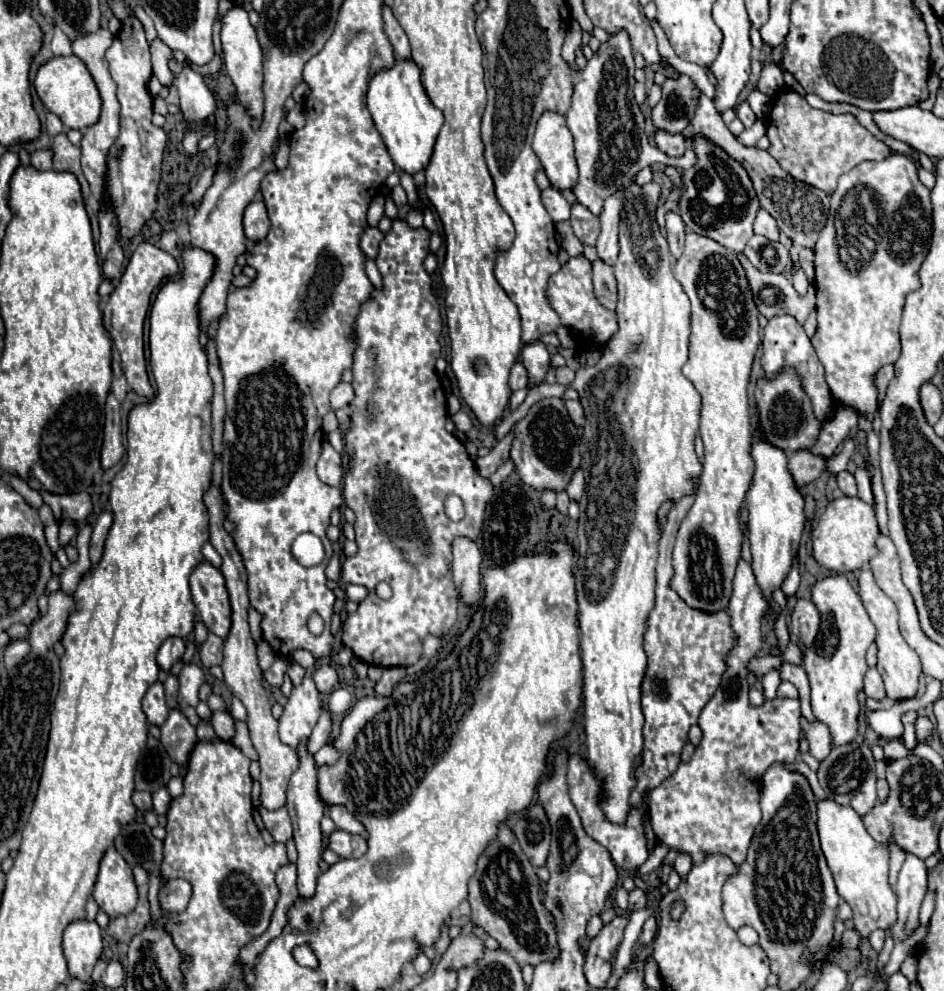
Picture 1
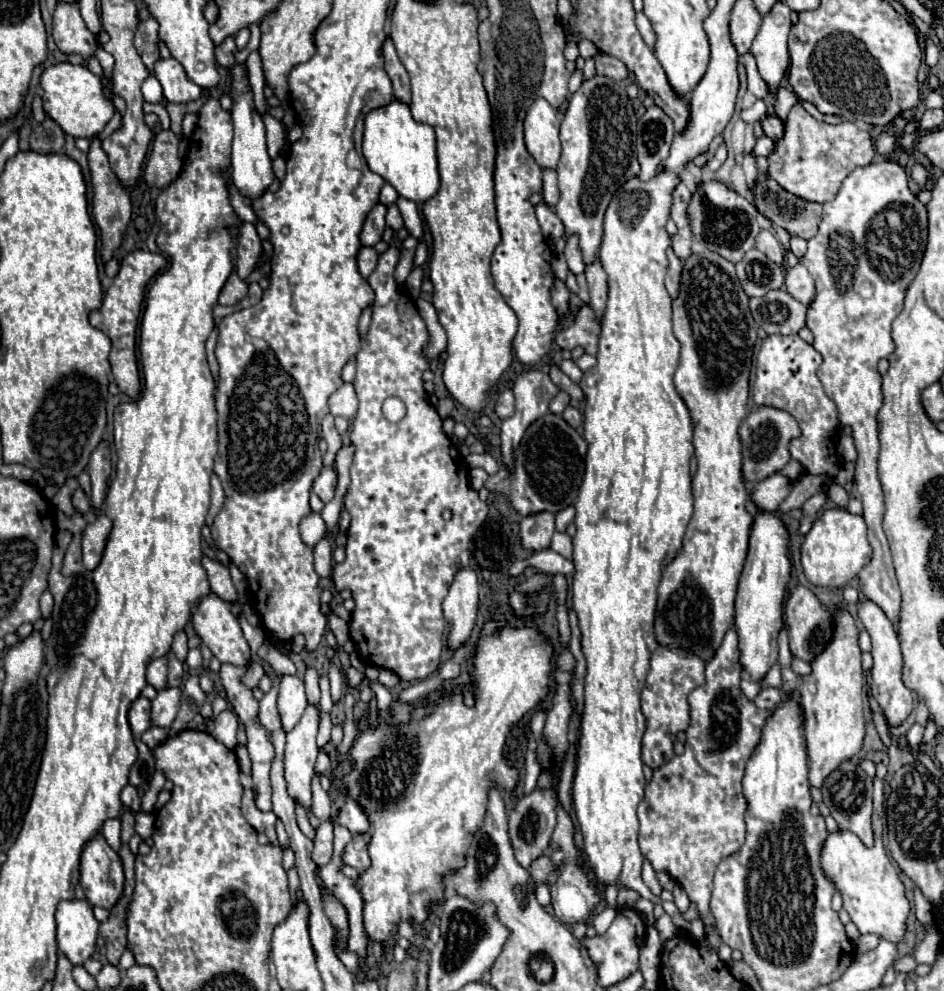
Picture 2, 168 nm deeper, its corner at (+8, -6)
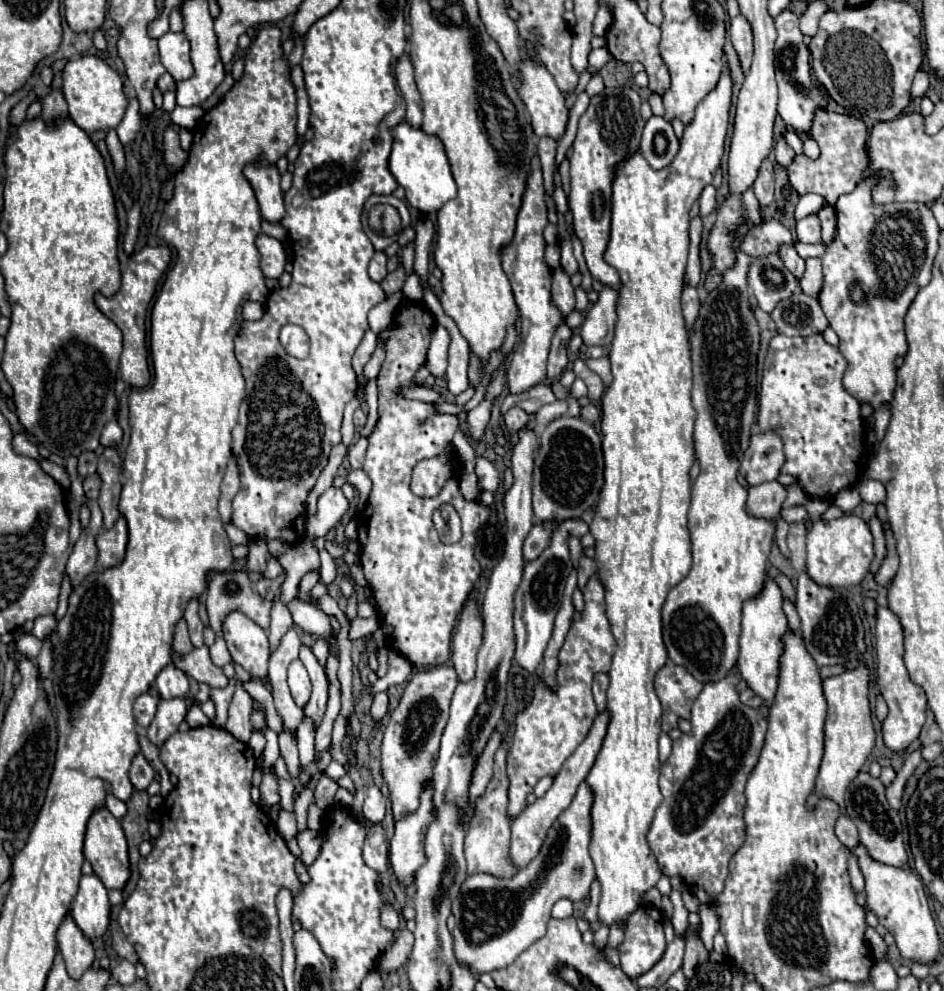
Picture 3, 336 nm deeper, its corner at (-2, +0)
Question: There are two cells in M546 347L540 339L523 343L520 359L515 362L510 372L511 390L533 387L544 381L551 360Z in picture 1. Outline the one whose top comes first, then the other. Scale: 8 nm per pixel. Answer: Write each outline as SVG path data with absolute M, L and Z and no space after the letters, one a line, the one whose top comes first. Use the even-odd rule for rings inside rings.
M542 340L523 343L520 359L529 374L529 387L542 383L549 370L551 355Z
M518 359L518 361L515 362L514 367L511 369L509 386L513 391L529 386L528 370L526 370L526 366L521 362L521 359Z

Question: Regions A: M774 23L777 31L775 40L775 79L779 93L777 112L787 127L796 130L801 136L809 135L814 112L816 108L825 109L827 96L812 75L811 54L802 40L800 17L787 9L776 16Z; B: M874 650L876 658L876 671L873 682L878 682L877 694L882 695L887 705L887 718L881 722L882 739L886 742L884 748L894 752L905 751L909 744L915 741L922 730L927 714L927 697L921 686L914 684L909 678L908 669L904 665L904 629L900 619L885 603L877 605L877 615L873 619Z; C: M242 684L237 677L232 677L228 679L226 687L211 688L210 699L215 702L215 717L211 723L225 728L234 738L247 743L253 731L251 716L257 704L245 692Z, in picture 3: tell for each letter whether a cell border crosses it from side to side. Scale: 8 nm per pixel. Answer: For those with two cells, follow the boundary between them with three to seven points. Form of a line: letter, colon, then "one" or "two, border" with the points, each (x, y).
A: one
B: one
C: two, border (238, 680), (228, 704), (224, 726)

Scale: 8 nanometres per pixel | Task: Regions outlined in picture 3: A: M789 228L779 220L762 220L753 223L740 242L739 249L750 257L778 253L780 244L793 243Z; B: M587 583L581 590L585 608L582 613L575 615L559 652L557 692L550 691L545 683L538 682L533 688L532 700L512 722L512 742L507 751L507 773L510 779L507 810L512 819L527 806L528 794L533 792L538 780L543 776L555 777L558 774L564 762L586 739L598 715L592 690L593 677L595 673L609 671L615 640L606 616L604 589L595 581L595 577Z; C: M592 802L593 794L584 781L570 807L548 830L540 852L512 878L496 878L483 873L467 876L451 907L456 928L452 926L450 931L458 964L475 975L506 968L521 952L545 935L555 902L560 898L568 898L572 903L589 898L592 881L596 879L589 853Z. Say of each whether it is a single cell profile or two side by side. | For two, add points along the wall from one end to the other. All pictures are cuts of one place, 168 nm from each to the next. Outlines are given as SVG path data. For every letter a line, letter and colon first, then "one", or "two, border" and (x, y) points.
A: one
B: one
C: one

